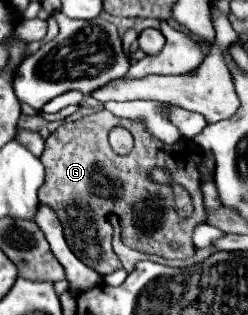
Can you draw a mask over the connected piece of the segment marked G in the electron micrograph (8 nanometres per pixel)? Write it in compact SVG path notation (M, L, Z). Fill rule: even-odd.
M99 110L91 116L83 116L77 122L67 122L45 140L45 150L41 156L41 162L45 166L45 182L39 188L39 202L57 212L65 230L65 240L69 240L69 248L73 248L73 254L101 276L107 276L121 268L121 262L111 248L111 214L119 218L121 234L125 246L129 248L135 248L143 254L177 260L185 260L195 254L195 246L191 242L193 230L195 226L207 222L201 192L201 174L197 166L189 166L183 156L167 152L173 150L161 144L159 138L151 136L141 122L117 118L109 110ZM115 126L127 128L135 138L135 148L127 156L115 154L109 146L107 134ZM153 166L169 168L175 182L187 188L195 206L191 216L177 216L173 190L169 186L159 186L147 178ZM169 242L179 242L181 248L173 250L169 248Z

